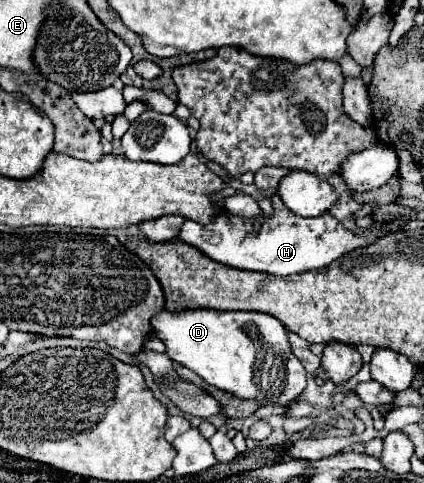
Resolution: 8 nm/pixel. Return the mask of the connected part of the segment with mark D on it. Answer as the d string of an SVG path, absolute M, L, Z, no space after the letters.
M159 312L153 332L167 346L173 362L193 370L207 384L241 400L257 400L259 406L289 406L303 390L307 372L293 354L287 328L263 312Z

